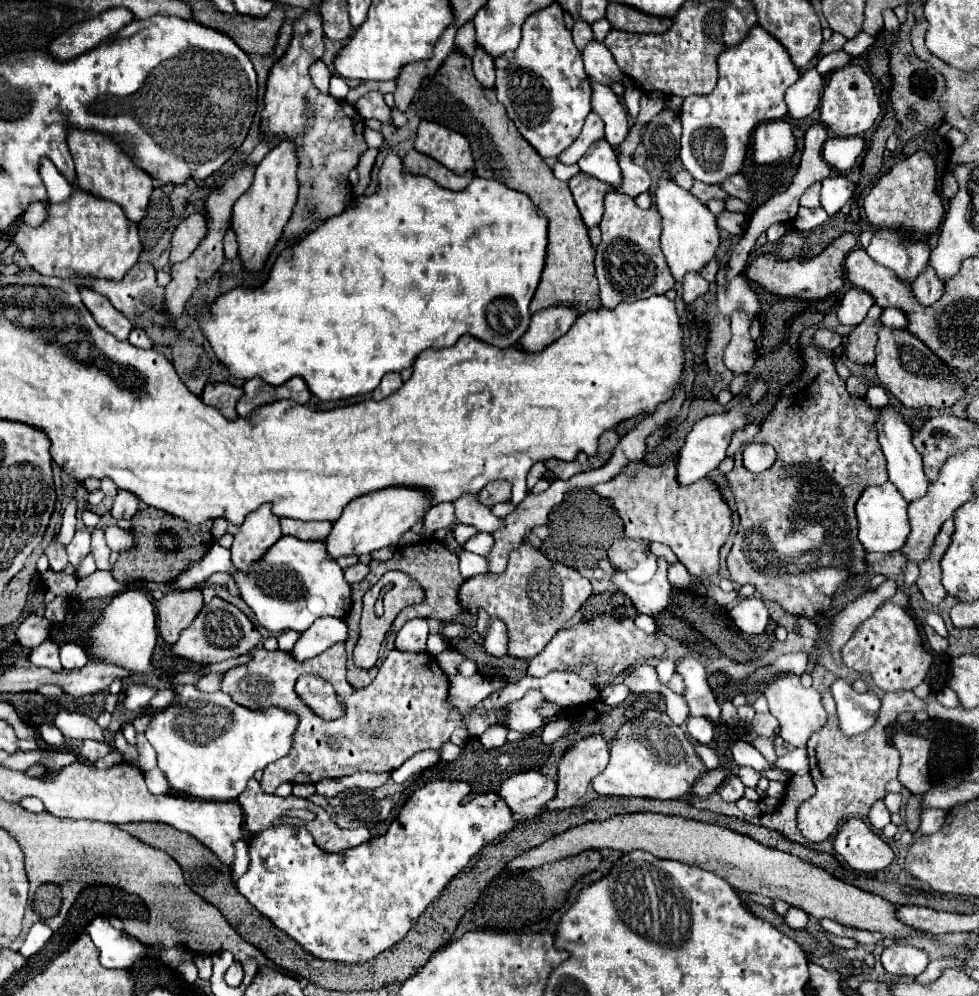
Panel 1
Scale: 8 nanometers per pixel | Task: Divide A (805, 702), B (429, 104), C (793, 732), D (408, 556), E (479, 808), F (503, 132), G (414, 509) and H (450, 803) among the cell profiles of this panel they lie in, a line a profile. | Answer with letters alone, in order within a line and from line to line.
A C
B F
D
E H
G

